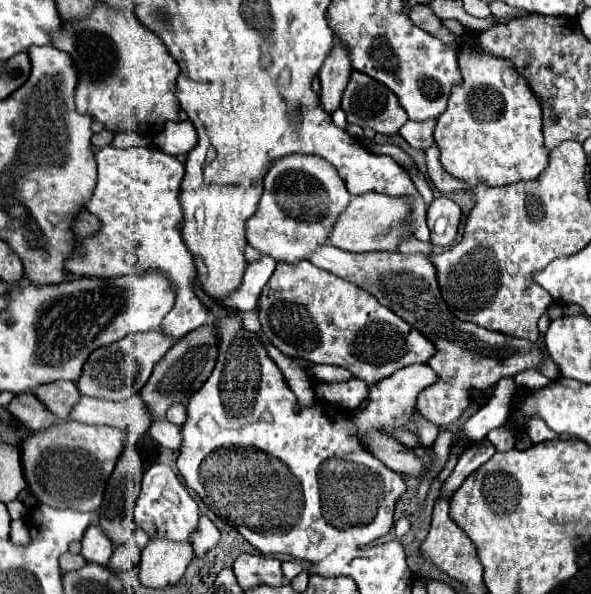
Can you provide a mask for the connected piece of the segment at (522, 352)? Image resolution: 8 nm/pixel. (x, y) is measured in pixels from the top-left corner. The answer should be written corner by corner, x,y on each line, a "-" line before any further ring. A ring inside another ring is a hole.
325,245
323,249
317,249
309,257
309,261
369,291
371,295
377,297
381,305
391,309
405,323
409,323
421,335
433,341
435,355
429,359
429,365
439,375
439,381
419,395
417,411
435,425
449,425
455,419
459,419
461,413
469,407
471,389
487,389
503,377
513,377
527,369
539,369
547,359
547,351
543,351
538,343
511,337
499,331
487,331
475,323
459,321
449,311
439,293
435,281
435,267
423,255
403,255
403,253
359,255
335,249
333,245

